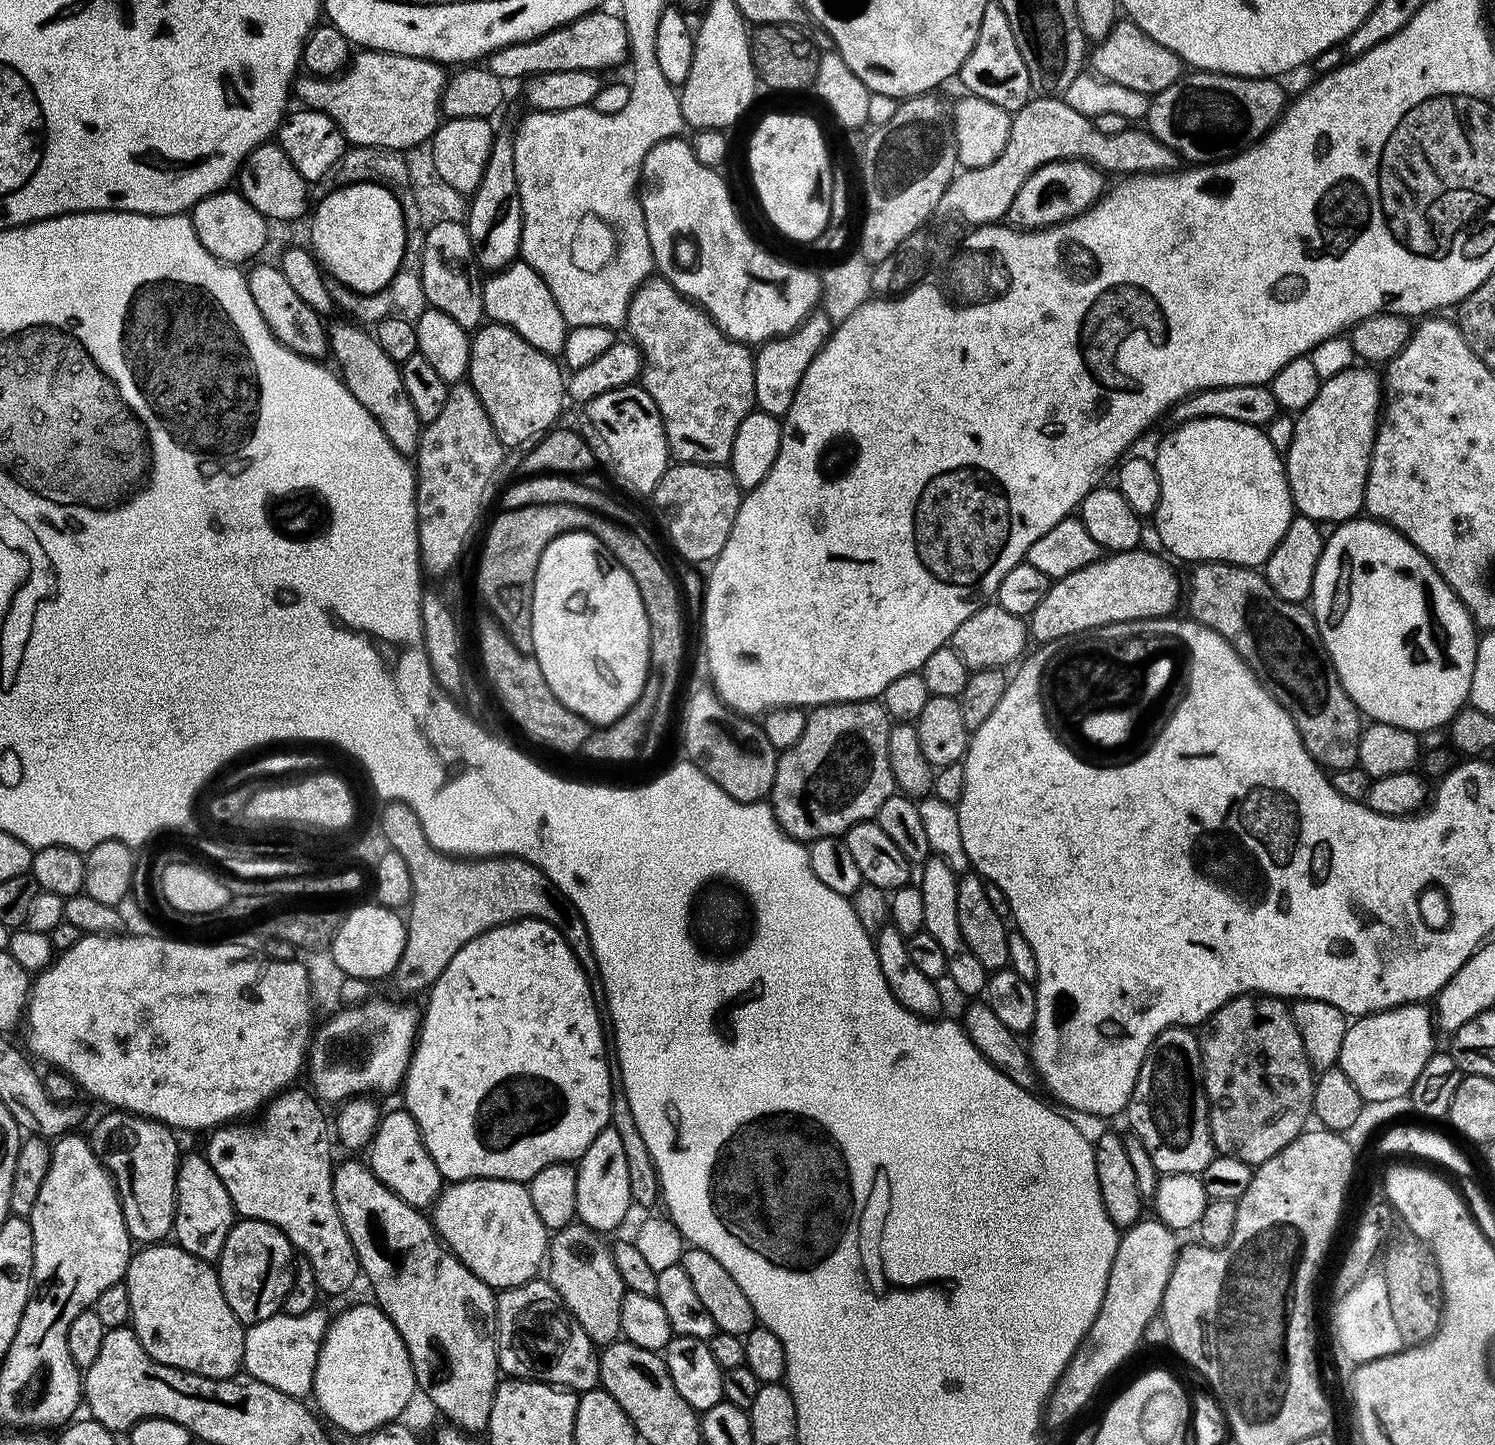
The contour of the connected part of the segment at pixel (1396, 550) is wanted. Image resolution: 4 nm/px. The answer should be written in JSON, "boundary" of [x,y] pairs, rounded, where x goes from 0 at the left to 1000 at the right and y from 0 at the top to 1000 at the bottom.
{"boundary":[[[908,358],[895,362],[892,371],[886,375],[886,380],[882,386],[882,392],[878,403],[876,423],[880,427],[883,444],[886,446],[886,449],[888,451],[888,456],[891,458],[894,469],[896,470],[896,473],[900,478],[902,482],[907,487],[908,490],[916,499],[935,502],[951,508],[959,504],[965,504],[973,498],[974,493],[983,487],[982,481],[986,469],[989,435],[985,431],[982,420],[973,411],[973,408],[966,402],[965,397],[962,397],[957,386],[954,386],[954,383],[949,382],[934,365],[931,365],[924,360],[917,358]]]}

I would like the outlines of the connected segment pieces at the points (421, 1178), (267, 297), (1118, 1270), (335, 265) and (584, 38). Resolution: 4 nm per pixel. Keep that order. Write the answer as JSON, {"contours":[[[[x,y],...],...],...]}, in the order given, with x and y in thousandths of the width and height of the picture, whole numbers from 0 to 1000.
{"contours":[[[[272,768],[267,769],[258,769],[255,772],[254,779],[252,780],[245,795],[245,805],[262,825],[266,826],[266,829],[269,829],[274,835],[284,837],[291,833],[292,828],[294,827],[296,815],[290,801],[288,801],[285,796],[280,776],[277,776]]],[[[169,182],[165,188],[167,206],[170,206],[173,217],[175,217],[178,226],[192,241],[197,242],[200,246],[204,246],[206,249],[216,250],[220,246],[221,242],[217,222],[214,222],[216,221],[215,217],[205,212],[205,209],[199,206],[199,203],[194,199],[194,195],[191,195],[191,190],[189,190],[187,184],[184,182],[174,182]]],[[[763,843],[748,856],[746,862],[746,867],[745,868],[745,873],[742,876],[742,882],[741,882],[741,887],[740,887],[740,896],[737,898],[737,904],[734,907],[734,909],[732,912],[732,915],[729,918],[729,920],[726,922],[726,924],[725,924],[724,929],[720,932],[720,936],[717,938],[717,942],[716,942],[716,943],[713,945],[713,948],[710,951],[709,955],[705,959],[704,965],[701,967],[701,970],[700,972],[700,985],[702,983],[704,985],[712,985],[714,983],[718,982],[719,980],[721,979],[722,977],[730,970],[730,965],[732,965],[736,961],[736,957],[737,957],[738,955],[740,954],[740,952],[742,952],[743,949],[745,949],[746,947],[748,946],[748,944],[751,943],[751,941],[753,940],[760,932],[763,932],[765,926],[765,921],[767,920],[767,915],[769,915],[777,907],[778,894],[780,893],[781,888],[783,887],[783,880],[785,879],[787,871],[791,866],[791,861],[789,861],[789,860],[787,859],[787,855],[787,853],[785,852],[785,851],[781,850],[777,844],[773,843],[769,843],[769,844],[767,844],[767,843]]],[[[252,127],[234,127],[223,131],[219,136],[214,138],[211,144],[207,149],[209,154],[207,172],[215,186],[223,194],[225,193],[226,196],[231,197],[235,203],[252,202],[259,198],[268,186],[270,178],[270,168],[273,163],[272,157],[270,158],[271,145],[268,141],[266,134]]],[[[399,7],[387,11],[384,15],[377,17],[367,22],[363,22],[356,28],[342,30],[334,33],[326,39],[325,46],[334,55],[342,57],[347,53],[355,54],[364,50],[373,48],[392,48],[399,51],[403,51],[403,47],[409,47],[421,41],[421,33],[419,18],[411,8]]]]}

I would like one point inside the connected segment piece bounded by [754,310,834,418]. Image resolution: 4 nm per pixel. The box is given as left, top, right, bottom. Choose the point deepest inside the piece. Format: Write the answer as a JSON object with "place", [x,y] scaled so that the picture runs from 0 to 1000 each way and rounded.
{"place":[521,251]}

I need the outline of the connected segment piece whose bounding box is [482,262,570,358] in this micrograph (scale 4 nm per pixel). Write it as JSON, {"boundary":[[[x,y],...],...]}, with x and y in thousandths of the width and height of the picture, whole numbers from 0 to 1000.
{"boundary":[[[343,181],[336,188],[330,188],[323,194],[324,219],[327,222],[337,224],[343,227],[347,233],[352,234],[355,239],[363,242],[370,248],[374,247],[377,242],[381,225],[373,215],[373,209],[371,209],[371,203],[368,203],[368,198],[350,181]]]}

